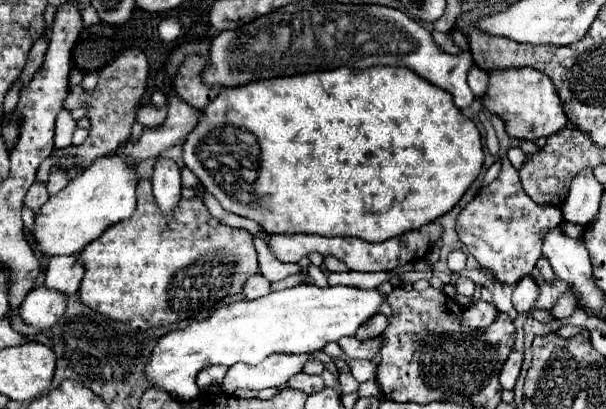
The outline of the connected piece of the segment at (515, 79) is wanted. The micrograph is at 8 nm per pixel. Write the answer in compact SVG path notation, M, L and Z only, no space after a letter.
M528 67L490 71L490 85L484 95L484 105L506 123L508 135L516 139L536 141L540 137L550 137L568 125L568 117L560 105L556 87L552 87L552 79Z

